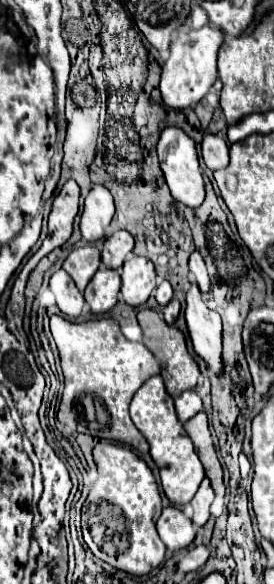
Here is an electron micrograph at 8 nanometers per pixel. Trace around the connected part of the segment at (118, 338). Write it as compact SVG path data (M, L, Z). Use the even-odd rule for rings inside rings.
M52 315L50 331L58 345L64 373L64 393L58 421L72 431L120 441L140 453L148 453L148 443L144 435L136 431L128 409L142 383L160 373L160 363L154 355L142 343L128 341L112 317L74 323L66 317Z

